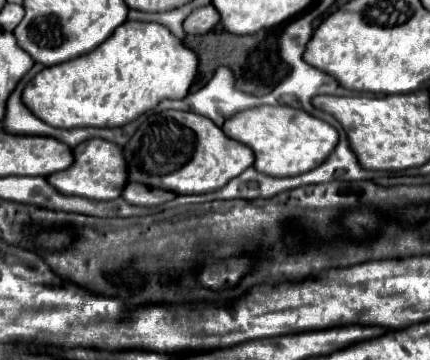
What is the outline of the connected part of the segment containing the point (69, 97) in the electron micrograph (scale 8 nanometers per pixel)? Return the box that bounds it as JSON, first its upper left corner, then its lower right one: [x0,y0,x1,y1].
[25,22,197,128]

